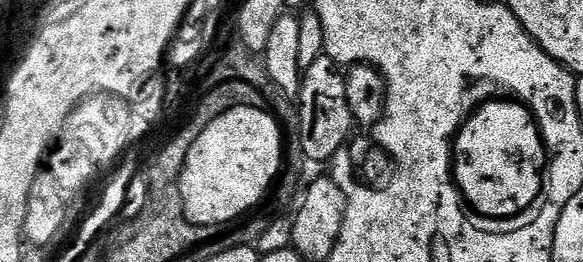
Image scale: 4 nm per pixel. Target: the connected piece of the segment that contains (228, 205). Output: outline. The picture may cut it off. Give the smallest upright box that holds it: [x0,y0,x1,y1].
[179,105,283,226]

